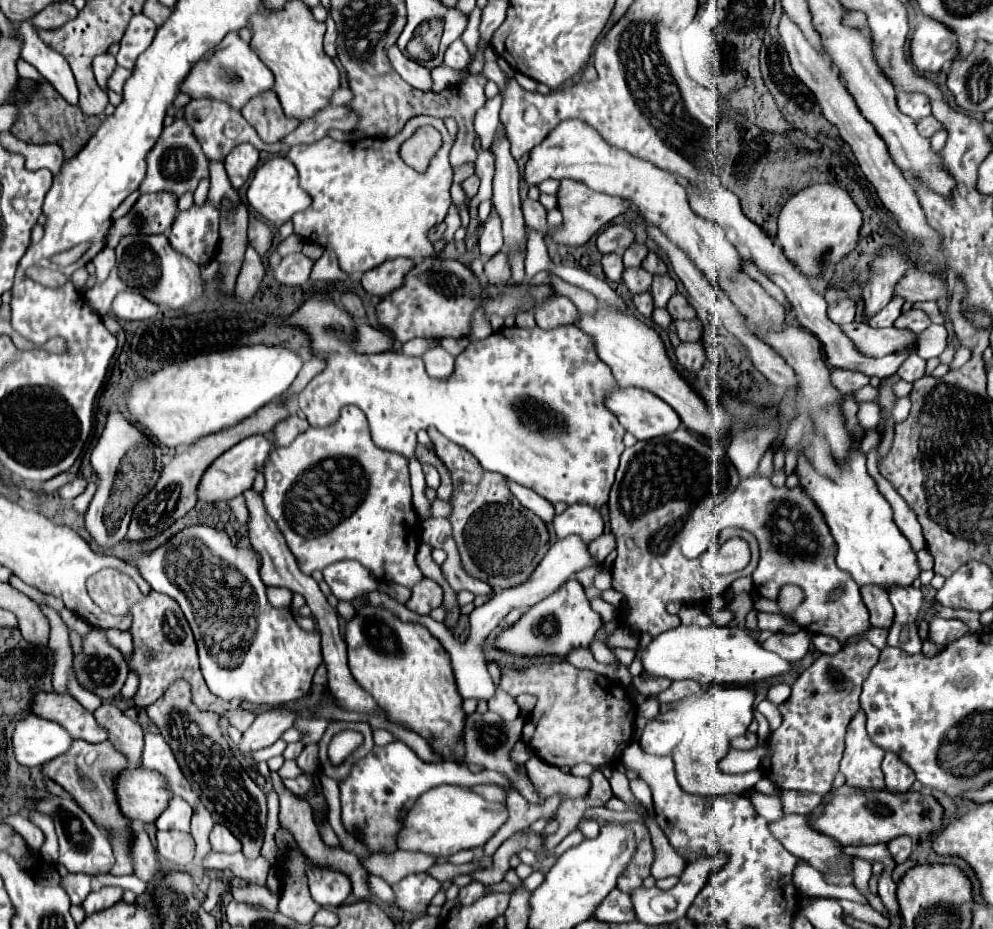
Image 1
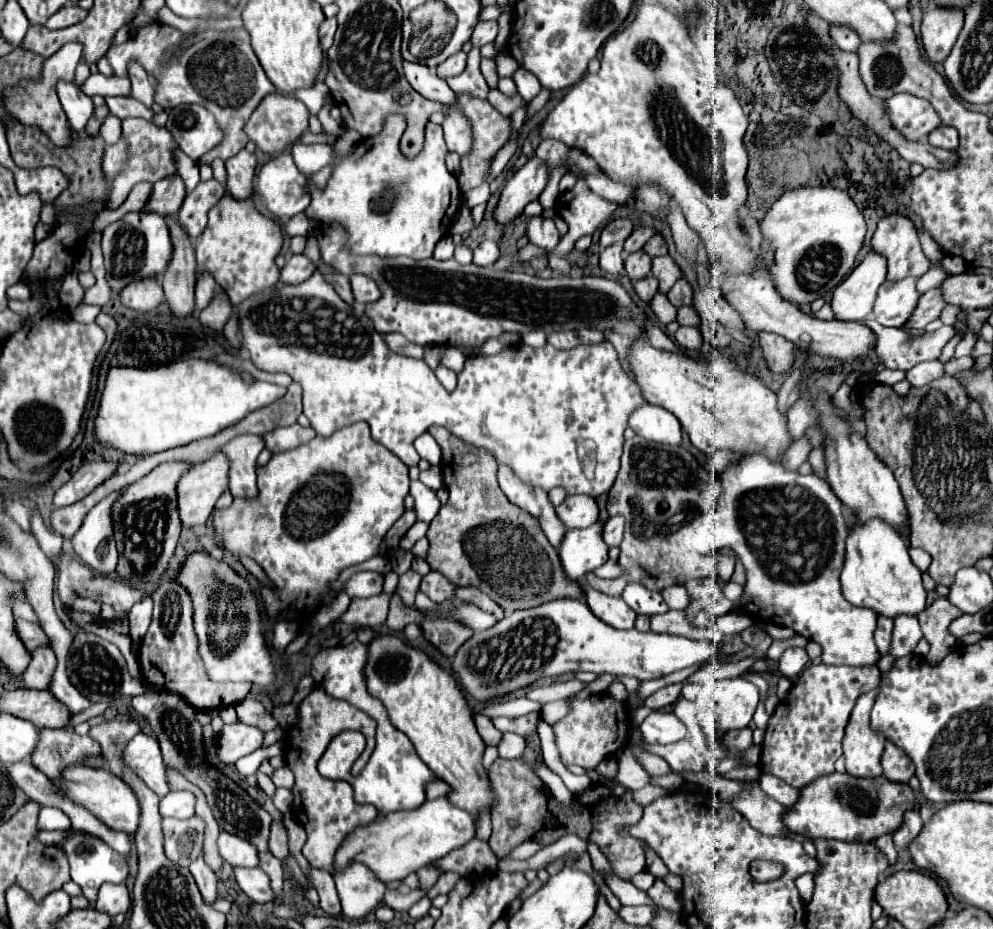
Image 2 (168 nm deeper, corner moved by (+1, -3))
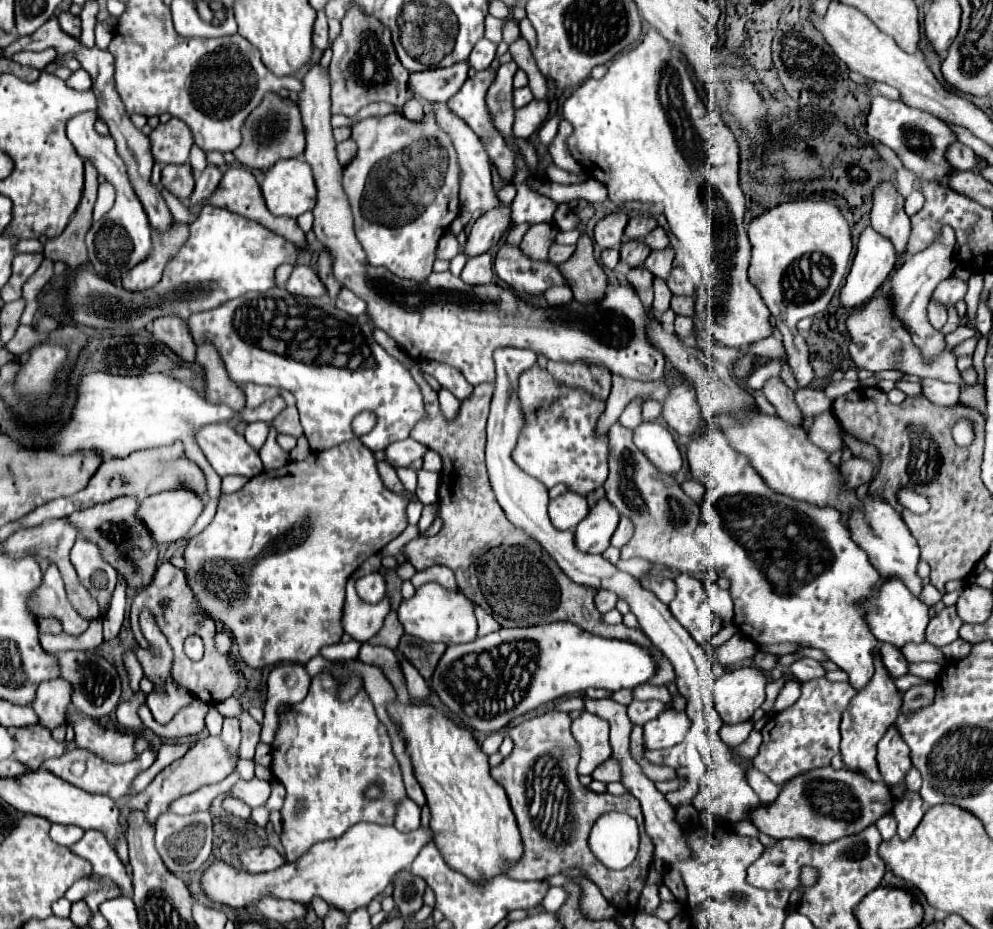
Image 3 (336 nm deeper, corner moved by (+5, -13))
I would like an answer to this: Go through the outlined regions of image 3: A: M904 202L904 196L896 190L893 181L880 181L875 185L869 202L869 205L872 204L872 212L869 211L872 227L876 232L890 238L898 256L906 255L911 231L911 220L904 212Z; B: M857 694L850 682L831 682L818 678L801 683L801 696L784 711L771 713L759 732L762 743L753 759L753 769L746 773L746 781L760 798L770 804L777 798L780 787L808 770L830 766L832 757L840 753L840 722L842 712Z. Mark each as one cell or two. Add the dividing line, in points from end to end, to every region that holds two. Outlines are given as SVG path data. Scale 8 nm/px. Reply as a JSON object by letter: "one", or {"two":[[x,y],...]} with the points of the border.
{"A":"one","B":{"two":[[753,768],[755,767],[762,771],[779,787]]}}

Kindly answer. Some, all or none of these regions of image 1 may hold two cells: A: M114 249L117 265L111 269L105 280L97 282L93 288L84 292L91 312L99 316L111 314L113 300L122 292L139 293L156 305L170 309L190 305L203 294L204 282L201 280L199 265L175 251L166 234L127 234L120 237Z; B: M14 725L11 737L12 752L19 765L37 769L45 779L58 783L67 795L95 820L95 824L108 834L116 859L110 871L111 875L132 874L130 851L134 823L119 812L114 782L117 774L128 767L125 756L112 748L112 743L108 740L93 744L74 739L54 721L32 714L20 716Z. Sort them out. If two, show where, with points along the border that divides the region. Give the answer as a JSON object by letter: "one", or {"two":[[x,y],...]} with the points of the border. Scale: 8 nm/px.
{"A":"one","B":{"two":[[74,739],[66,750],[47,760],[38,770]]}}

